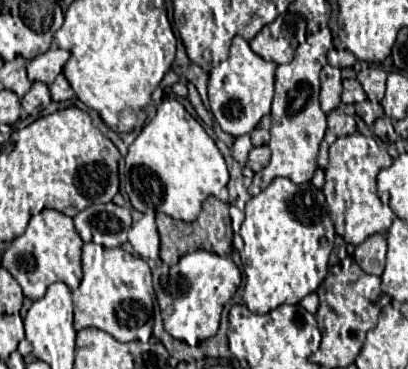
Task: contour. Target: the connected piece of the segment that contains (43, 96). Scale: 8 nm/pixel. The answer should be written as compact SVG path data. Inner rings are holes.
M33 83L33 87L21 99L21 105L29 115L39 115L39 111L45 109L49 103L51 103L51 95L45 83Z

